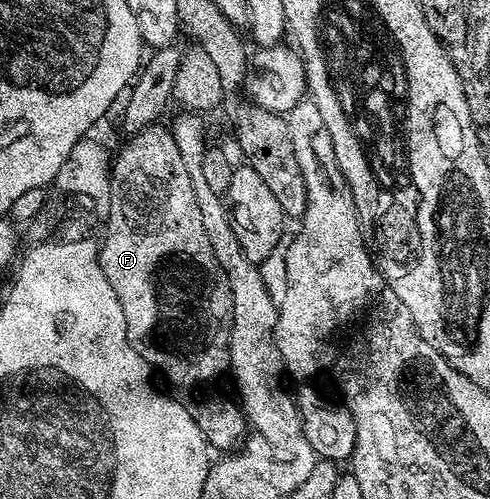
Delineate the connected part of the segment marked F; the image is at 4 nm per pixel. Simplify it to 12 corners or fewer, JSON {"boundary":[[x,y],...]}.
{"boundary":[[172,129],[112,159],[97,259],[127,340],[214,451],[231,284]]}

